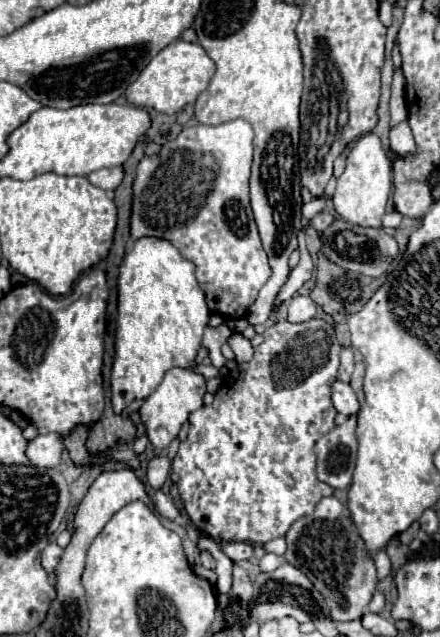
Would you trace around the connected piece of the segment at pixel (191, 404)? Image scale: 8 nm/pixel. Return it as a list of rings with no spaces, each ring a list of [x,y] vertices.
[[[171,369],[165,373],[163,381],[159,383],[159,387],[155,389],[153,395],[149,395],[143,405],[139,407],[139,415],[141,421],[145,425],[145,433],[147,439],[151,441],[153,447],[157,449],[165,449],[169,447],[169,443],[177,437],[181,425],[187,421],[191,411],[197,411],[203,407],[203,395],[205,395],[205,377],[197,375],[191,369]]]

